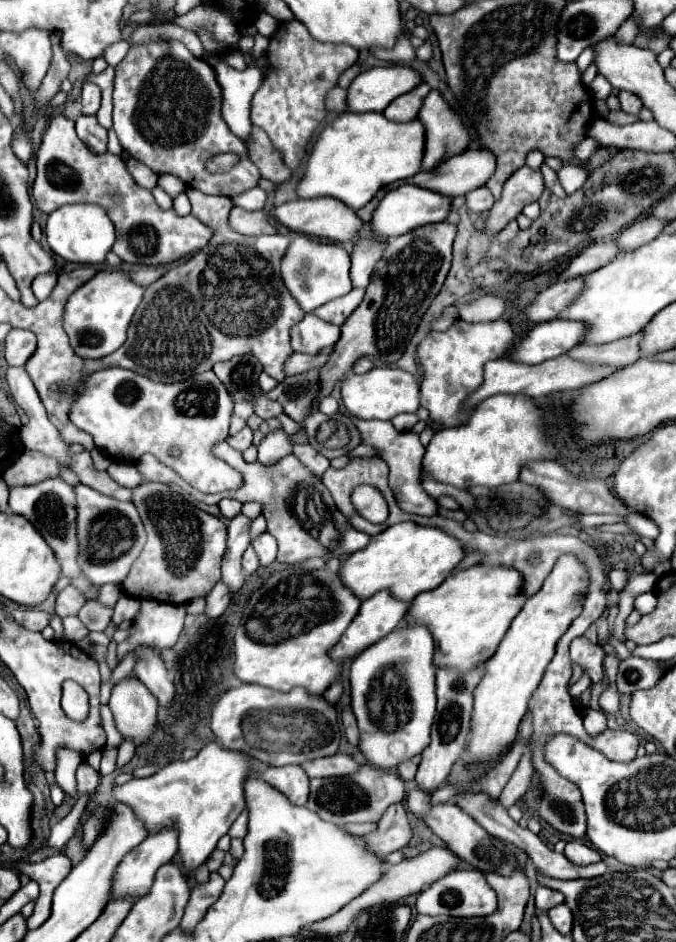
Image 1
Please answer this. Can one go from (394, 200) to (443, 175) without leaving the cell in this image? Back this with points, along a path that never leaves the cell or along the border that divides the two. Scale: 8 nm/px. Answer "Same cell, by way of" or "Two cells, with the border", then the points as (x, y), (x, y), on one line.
Two cells, with the border (407, 182), (408, 184), (418, 185), (419, 187), (424, 187), (425, 189), (430, 189), (431, 191), (436, 191), (440, 194), (445, 194), (454, 198)

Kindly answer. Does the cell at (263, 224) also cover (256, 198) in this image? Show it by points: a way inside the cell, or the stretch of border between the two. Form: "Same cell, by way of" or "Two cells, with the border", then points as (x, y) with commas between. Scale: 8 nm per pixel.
Two cells, with the border (234, 206), (242, 207), (244, 210), (252, 212), (263, 210)

